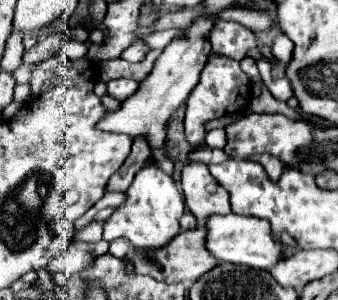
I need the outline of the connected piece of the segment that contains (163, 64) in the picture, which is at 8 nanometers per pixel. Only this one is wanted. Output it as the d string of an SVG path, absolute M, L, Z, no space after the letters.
M198 19L192 27L186 29L186 37L174 39L162 51L158 61L154 63L152 73L140 83L138 91L132 97L128 97L122 105L121 101L114 99L108 93L101 98L107 111L112 111L112 113L108 113L104 117L104 121L100 121L98 129L104 133L124 133L128 137L144 137L152 148L154 164L158 165L160 169L164 169L164 172L170 176L173 173L174 164L167 157L163 147L168 123L172 121L176 109L188 101L188 95L198 85L200 71L204 69L204 65L208 61L208 53L210 53L210 43L204 39L204 35L210 31L210 27L212 27L212 21Z

